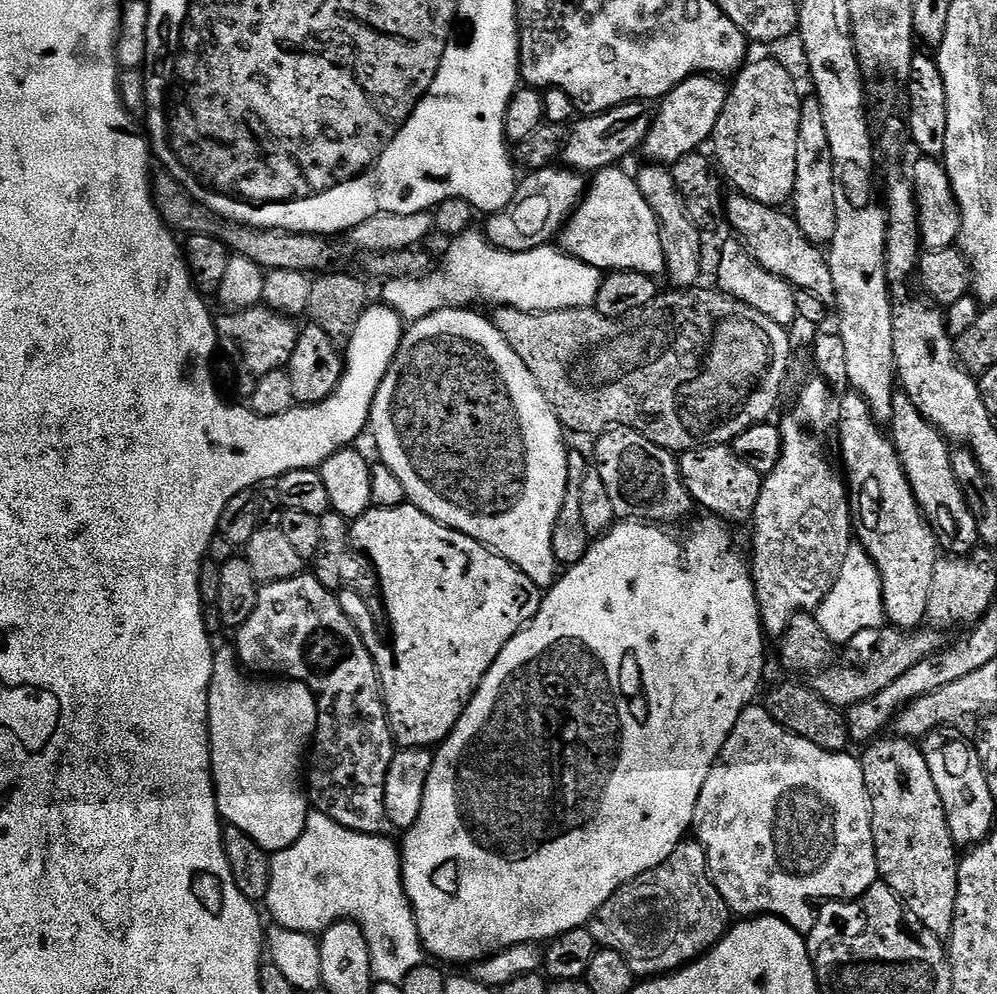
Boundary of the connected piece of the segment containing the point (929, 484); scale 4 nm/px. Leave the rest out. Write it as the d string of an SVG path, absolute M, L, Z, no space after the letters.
M896 390L893 391L893 396L892 413L886 424L924 521L930 526L937 545L945 553L967 556L977 549L980 535L976 529L974 514L970 514L970 506L966 506L966 498L958 486L958 478L954 478L949 441L920 413L918 406L910 402L905 392Z

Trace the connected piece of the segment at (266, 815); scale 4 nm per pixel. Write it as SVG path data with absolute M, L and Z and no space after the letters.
M228 646L212 658L212 677L208 691L208 741L212 747L212 783L216 785L216 805L225 825L233 824L246 830L265 852L275 854L294 846L306 830L310 801L302 783L306 757L316 734L318 706L316 695L291 678L280 678L273 684L251 680L236 658L235 647Z

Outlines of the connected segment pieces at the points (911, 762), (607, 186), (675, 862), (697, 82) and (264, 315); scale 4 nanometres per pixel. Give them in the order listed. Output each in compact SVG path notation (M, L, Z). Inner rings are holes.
M908 738L884 739L869 743L862 755L864 781L872 799L876 871L923 928L947 938L958 898L958 845L952 840L942 798L938 798L938 786L930 778L923 751Z
M623 167L603 168L595 173L587 185L584 198L576 207L568 223L564 225L558 244L563 251L584 264L610 272L641 272L653 278L665 275L664 251L660 227L654 218L654 210L650 210L650 202L642 198L642 190L638 190L635 179L623 172Z
M688 838L666 862L623 884L586 927L600 948L618 950L638 978L655 978L709 952L726 935L733 920L733 912L708 877L704 848Z
M708 74L691 76L688 80L683 80L678 87L673 88L667 96L659 101L658 107L655 109L652 125L644 139L642 149L643 155L648 155L647 159L653 164L661 166L671 166L674 162L678 162L678 158L682 158L686 154L703 149L705 145L711 141L712 131L718 122L718 118L722 114L722 110L726 106L726 98L729 94L729 89L724 88L724 84L720 78L713 78Z
M263 306L228 310L225 316L217 315L216 342L221 353L232 359L236 367L236 384L244 398L251 398L254 386L266 378L266 374L281 371L290 362L294 346L300 337L297 321Z

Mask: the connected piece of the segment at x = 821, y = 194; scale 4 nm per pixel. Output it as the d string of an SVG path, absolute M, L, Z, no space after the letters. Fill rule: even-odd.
M804 98L800 102L798 150L794 153L794 166L790 215L811 244L827 246L832 243L834 230L838 227L838 210L834 206L834 158L830 158L830 141L826 135L822 106L814 98Z

